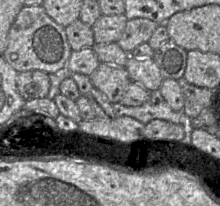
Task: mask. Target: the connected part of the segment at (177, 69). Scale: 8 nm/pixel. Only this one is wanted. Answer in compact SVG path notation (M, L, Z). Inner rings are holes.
M169 38L158 49L154 50L152 58L163 79L170 78L182 82L187 61L187 51L185 49Z

